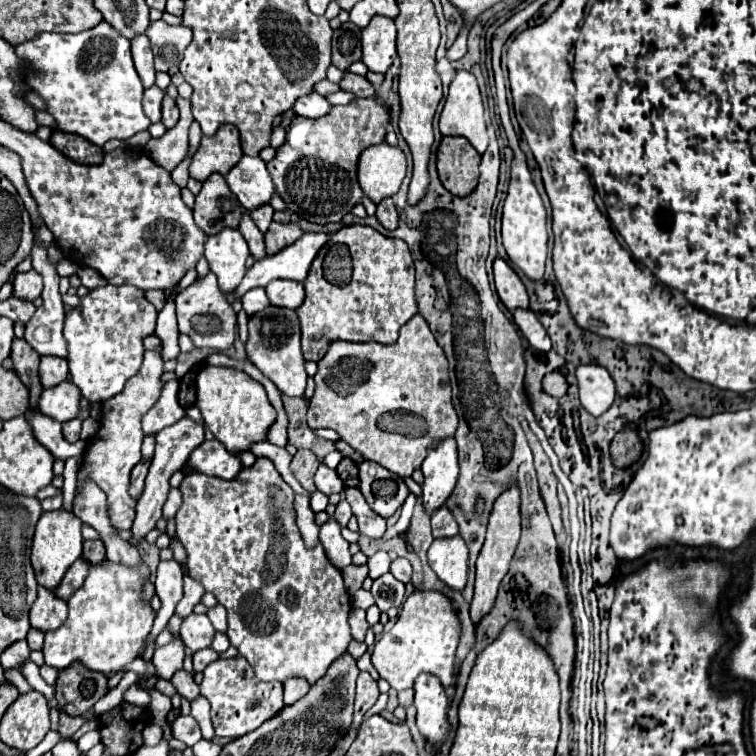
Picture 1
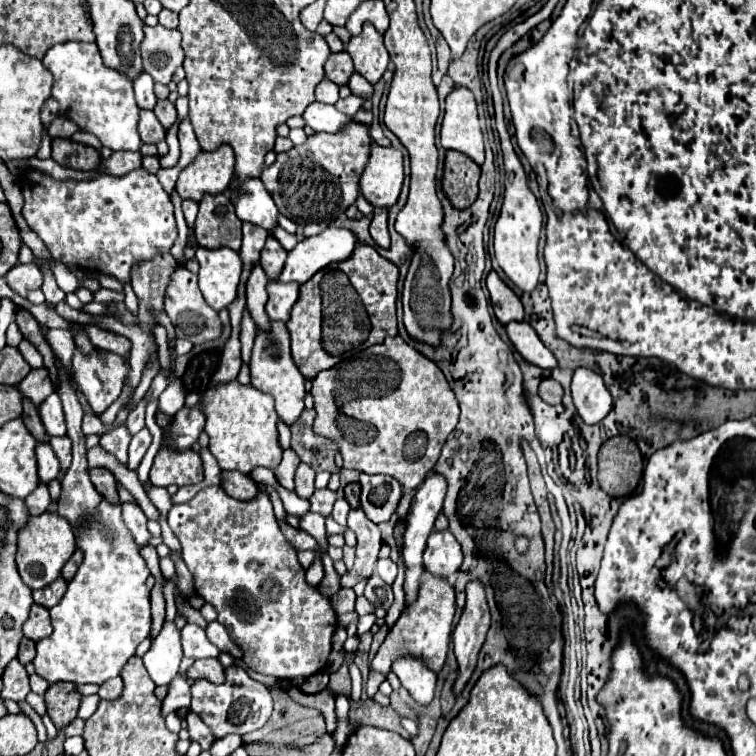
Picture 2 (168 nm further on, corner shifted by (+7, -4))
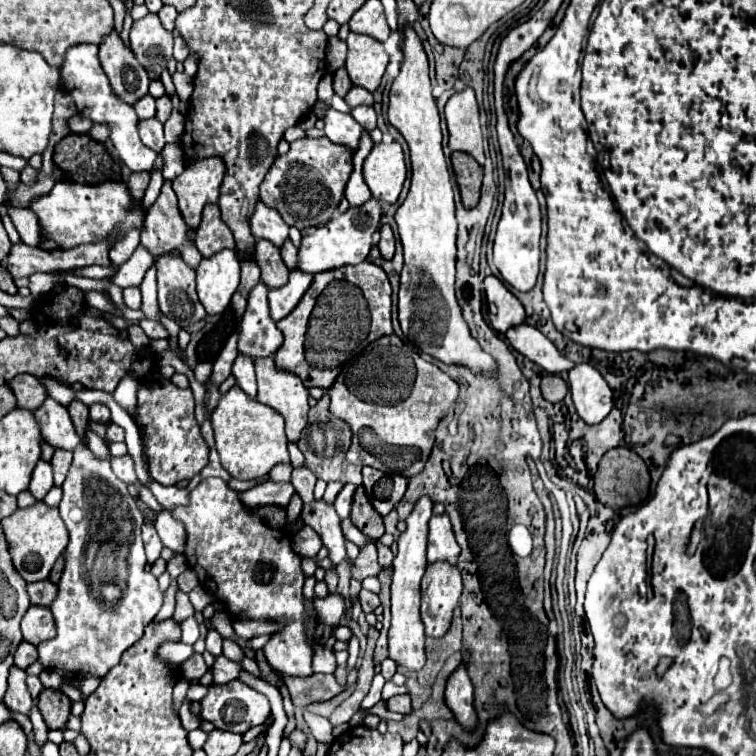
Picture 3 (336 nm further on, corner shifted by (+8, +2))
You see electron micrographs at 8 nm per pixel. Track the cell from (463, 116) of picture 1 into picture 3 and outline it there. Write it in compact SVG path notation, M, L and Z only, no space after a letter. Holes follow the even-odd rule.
M464 89L454 93L446 103L446 121L450 131L450 151L462 151L472 155L480 165L484 165L484 149L482 149L482 129L478 121L478 103L474 97L474 89Z

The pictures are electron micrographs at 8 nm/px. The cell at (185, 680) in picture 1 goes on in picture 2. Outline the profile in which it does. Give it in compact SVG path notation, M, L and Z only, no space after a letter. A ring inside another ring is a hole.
M189 709L185 721L187 721L187 729L189 729L191 739L197 741L197 743L201 745L201 749L209 749L209 745L211 745L211 741L213 741L215 737L213 737L213 733L209 731L209 727L201 721L201 717Z

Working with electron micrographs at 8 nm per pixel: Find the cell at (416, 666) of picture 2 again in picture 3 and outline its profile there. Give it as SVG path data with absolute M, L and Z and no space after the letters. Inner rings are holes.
M422 497L410 517L406 519L406 531L398 537L398 555L394 557L394 577L392 577L392 625L388 633L390 659L418 671L424 667L424 625L420 619L420 579L426 571L426 537L428 537L428 519L432 517L432 501Z

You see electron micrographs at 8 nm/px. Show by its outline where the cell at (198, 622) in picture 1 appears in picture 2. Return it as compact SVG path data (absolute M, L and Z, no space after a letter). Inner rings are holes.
M187 623L181 629L181 643L183 643L185 657L191 657L191 659L217 657L221 653L211 641L207 641L205 629L201 629L199 625L193 625L193 623Z

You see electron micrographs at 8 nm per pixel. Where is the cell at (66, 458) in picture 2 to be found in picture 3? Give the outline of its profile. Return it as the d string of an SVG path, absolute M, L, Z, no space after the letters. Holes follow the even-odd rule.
M56 449L50 463L52 463L52 469L54 469L54 485L60 487L64 483L66 475L68 475L68 469L70 469L70 463L72 463L72 453L64 451L64 449Z

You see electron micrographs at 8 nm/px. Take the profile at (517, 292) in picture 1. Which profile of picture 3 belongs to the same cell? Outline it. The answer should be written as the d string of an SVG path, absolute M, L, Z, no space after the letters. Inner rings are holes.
M488 275L482 283L482 291L486 295L484 319L494 331L506 333L510 327L524 323L526 313L522 303L502 285L500 279Z

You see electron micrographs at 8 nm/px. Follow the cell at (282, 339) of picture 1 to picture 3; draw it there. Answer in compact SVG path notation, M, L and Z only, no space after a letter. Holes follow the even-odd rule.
M274 357L258 359L256 379L258 401L286 419L286 437L290 443L298 443L300 433L308 423L308 389L296 375L276 369Z

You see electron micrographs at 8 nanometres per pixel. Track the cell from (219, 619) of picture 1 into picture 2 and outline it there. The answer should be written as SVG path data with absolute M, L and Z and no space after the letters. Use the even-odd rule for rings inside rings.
M211 621L207 625L207 637L209 641L213 641L213 645L217 645L221 651L233 655L233 657L241 657L241 651L235 647L235 643L231 641L227 629L219 623L219 621Z

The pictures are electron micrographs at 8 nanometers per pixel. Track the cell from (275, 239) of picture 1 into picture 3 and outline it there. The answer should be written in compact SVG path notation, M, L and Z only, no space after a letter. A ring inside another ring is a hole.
M258 241L254 257L256 257L256 263L262 271L260 281L268 289L276 289L276 287L282 287L282 285L288 283L288 273L290 271L284 265L278 247L274 247L272 243L266 243L266 241Z

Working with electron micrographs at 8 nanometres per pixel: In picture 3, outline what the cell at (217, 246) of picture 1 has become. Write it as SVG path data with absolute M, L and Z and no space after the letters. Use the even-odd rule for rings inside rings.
M230 249L200 261L196 269L196 291L208 315L220 315L230 305L240 283L238 267L238 257Z

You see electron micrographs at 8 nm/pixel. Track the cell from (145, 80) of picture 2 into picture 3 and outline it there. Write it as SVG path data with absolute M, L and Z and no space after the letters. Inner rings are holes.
M150 95L142 97L136 105L134 105L134 111L138 115L138 121L146 121L146 119L152 119L156 115L156 103Z

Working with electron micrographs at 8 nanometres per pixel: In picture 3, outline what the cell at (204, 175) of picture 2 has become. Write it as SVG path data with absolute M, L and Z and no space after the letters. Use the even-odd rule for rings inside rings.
M210 157L210 159L202 159L196 161L192 165L188 165L174 181L172 181L172 189L178 197L178 209L182 219L186 221L186 225L190 229L198 229L200 219L202 219L202 209L208 203L216 203L218 195L220 195L220 185L222 185L222 177L224 177L224 163L218 157Z

